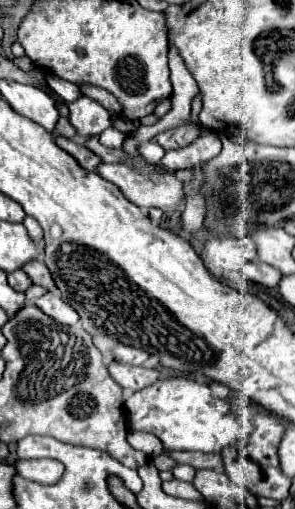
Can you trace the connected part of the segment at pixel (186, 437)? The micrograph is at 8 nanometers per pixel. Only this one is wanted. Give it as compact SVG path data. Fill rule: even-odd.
M172 376L154 382L152 386L134 392L124 402L126 420L132 430L152 432L164 444L164 450L198 450L218 454L222 448L230 446L238 436L250 434L250 420L238 422L230 412L226 400L214 398L206 384L200 384L188 376Z

